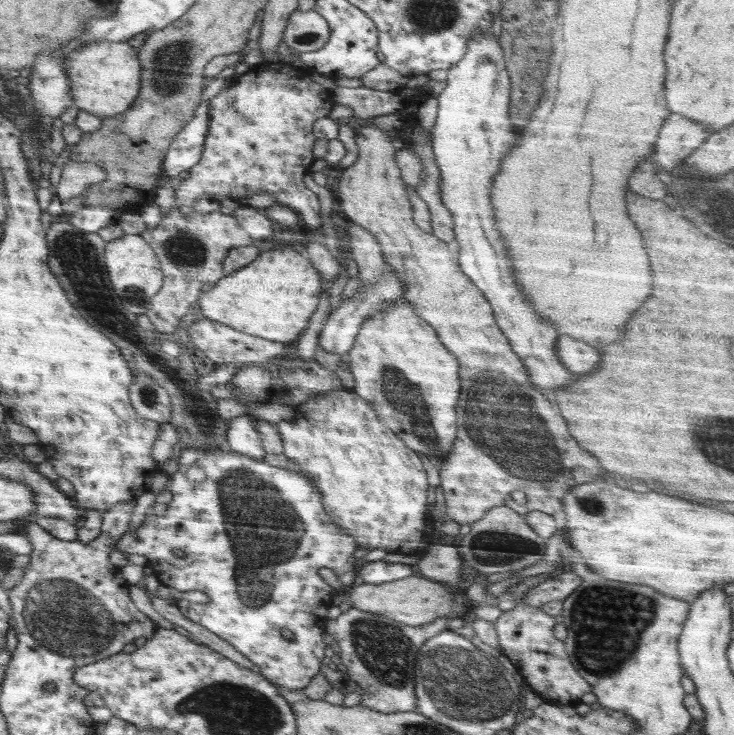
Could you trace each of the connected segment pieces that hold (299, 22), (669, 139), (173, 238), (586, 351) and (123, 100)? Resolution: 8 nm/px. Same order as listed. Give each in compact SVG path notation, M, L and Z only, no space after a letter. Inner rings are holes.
M294 10L288 16L283 34L285 42L293 53L317 51L328 42L330 25L314 10Z
M672 114L662 124L656 139L654 164L662 170L674 170L708 138L708 134L710 132L706 132L702 124Z
M176 206L156 227L144 230L141 237L150 245L162 268L163 286L150 300L150 309L145 313L156 326L155 334L174 333L180 319L195 308L199 295L211 290L225 276L222 263L230 249L254 241L232 215L220 211L201 214Z
M560 336L558 340L558 356L562 360L562 364L576 372L576 374L590 374L596 370L596 364L600 368L600 352L596 352L596 348L578 342L574 338L568 336Z
M88 42L82 48L74 50L64 64L70 79L70 93L76 108L98 117L112 117L130 108L140 90L139 48L126 42Z

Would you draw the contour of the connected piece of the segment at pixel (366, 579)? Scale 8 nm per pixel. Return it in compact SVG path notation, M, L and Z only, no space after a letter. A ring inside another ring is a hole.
M382 560L362 563L356 572L356 586L358 584L382 584L412 576L412 565L390 563Z

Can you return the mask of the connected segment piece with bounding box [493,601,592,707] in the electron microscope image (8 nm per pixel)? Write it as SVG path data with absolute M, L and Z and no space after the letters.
M518 601L512 610L502 611L493 624L499 638L500 650L528 682L532 691L544 703L575 707L584 694L592 692L592 686L574 670L566 654L564 641L554 637L553 628L557 625L554 617L538 607Z

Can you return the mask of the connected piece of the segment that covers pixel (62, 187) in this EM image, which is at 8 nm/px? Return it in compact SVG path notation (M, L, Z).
M70 160L62 168L57 197L63 200L80 196L89 185L100 183L104 178L106 173L96 164Z

